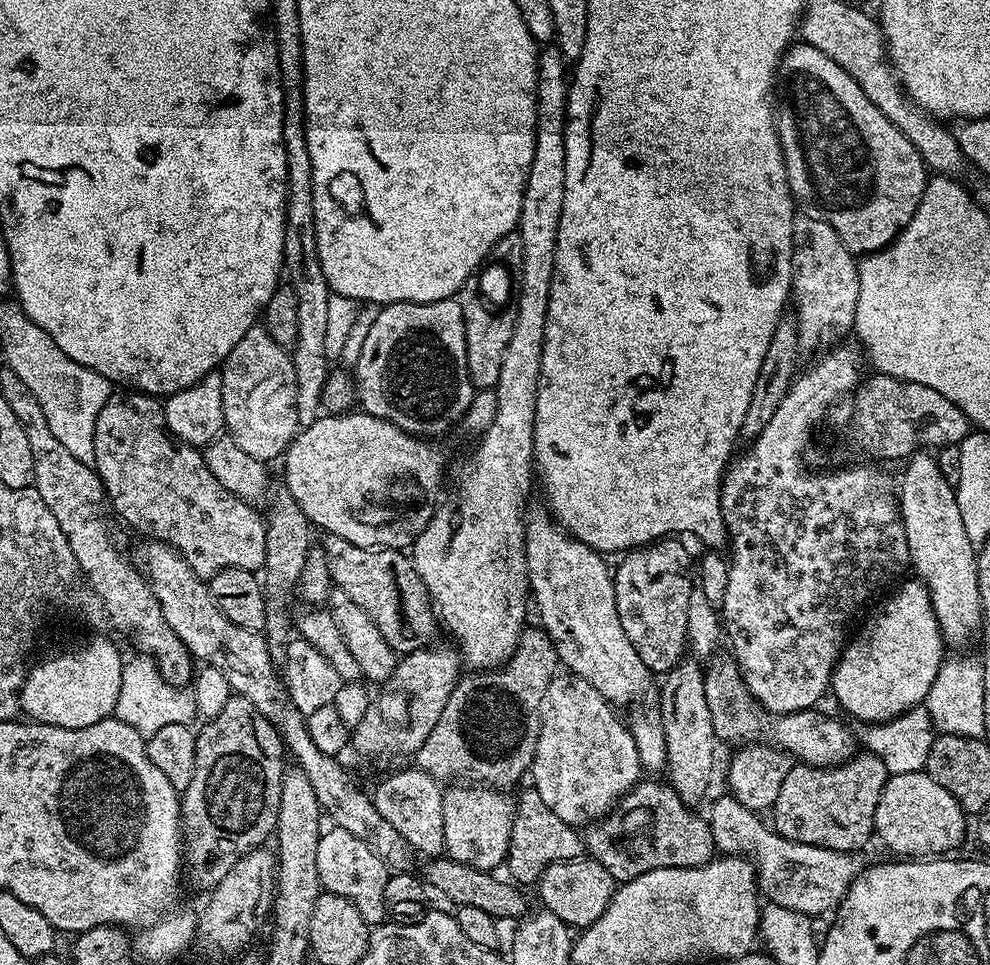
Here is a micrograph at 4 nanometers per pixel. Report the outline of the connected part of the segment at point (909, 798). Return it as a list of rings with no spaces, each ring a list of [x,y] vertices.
[[[927,771],[923,772],[911,772],[910,774],[898,774],[897,776],[889,775],[888,781],[886,782],[886,786],[882,790],[882,794],[878,798],[878,810],[874,810],[874,822],[876,823],[876,831],[875,835],[880,836],[880,840],[885,844],[886,847],[889,848],[890,851],[896,852],[897,857],[900,858],[940,858],[945,854],[952,854],[956,847],[959,846],[960,843],[964,840],[964,831],[969,831],[970,824],[967,824],[966,821],[966,813],[964,807],[957,802],[954,798],[954,794],[950,794],[950,790],[946,790],[942,786],[938,786],[938,782],[934,782],[934,778],[930,778],[927,774]]]

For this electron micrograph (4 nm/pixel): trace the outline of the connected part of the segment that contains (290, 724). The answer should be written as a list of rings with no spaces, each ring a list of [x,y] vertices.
[[[149,539],[140,548],[140,560],[148,584],[154,590],[154,598],[158,598],[162,606],[162,614],[170,630],[178,634],[180,641],[201,665],[222,670],[233,693],[246,698],[246,702],[250,702],[250,706],[254,706],[254,710],[262,714],[262,718],[266,718],[276,727],[276,732],[284,741],[291,759],[299,765],[310,781],[319,809],[323,813],[325,810],[332,818],[331,823],[365,842],[391,869],[409,869],[414,854],[405,839],[382,814],[379,814],[375,801],[356,789],[355,782],[339,764],[341,761],[335,756],[322,754],[318,746],[314,746],[310,739],[307,719],[304,713],[298,710],[298,706],[294,706],[294,702],[283,688],[265,637],[254,630],[242,630],[242,626],[234,626],[234,622],[230,622],[230,618],[226,618],[226,614],[218,610],[214,598],[208,592],[207,583],[196,576],[187,562],[168,544],[163,544],[161,540]]]

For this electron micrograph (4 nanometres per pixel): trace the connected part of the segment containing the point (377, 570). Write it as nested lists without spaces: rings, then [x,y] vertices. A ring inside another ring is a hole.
[[[325,535],[322,551],[333,585],[350,594],[350,599],[378,626],[378,634],[398,654],[429,647],[436,636],[438,616],[422,578],[418,578],[411,559],[395,548],[363,548],[346,542],[346,538]]]

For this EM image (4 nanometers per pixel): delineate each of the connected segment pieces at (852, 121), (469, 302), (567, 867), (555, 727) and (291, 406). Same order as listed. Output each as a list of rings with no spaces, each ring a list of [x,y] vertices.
[[[793,43],[784,53],[779,71],[788,79],[788,96],[793,104],[776,116],[793,197],[813,204],[808,206],[838,230],[838,238],[854,254],[888,247],[914,218],[930,182],[922,154],[862,94],[862,86],[822,50]]]
[[[485,263],[479,269],[474,283],[459,297],[464,308],[466,326],[466,366],[472,379],[472,387],[476,390],[495,389],[498,373],[502,371],[502,354],[506,354],[510,334],[514,334],[514,330],[510,328],[514,328],[516,321],[516,318],[508,318],[508,308],[516,308],[518,284],[514,279],[513,269],[511,272],[504,264],[492,263]]]
[[[591,858],[554,862],[544,870],[538,881],[540,904],[556,914],[572,930],[583,930],[598,922],[598,918],[602,918],[606,906],[612,901],[617,887],[618,881],[612,877],[610,870]]]
[[[557,674],[553,676],[544,692],[544,707],[540,714],[538,746],[530,769],[531,787],[538,790],[542,802],[562,818],[562,822],[573,826],[584,826],[606,816],[617,805],[621,796],[642,779],[638,758],[638,746],[627,723],[618,717],[617,709],[608,703],[598,689],[581,676]]]
[[[263,326],[254,327],[230,350],[219,373],[227,435],[246,454],[259,460],[272,462],[275,456],[276,459],[283,457],[288,443],[301,427],[296,409],[294,362],[289,349],[278,346]]]

